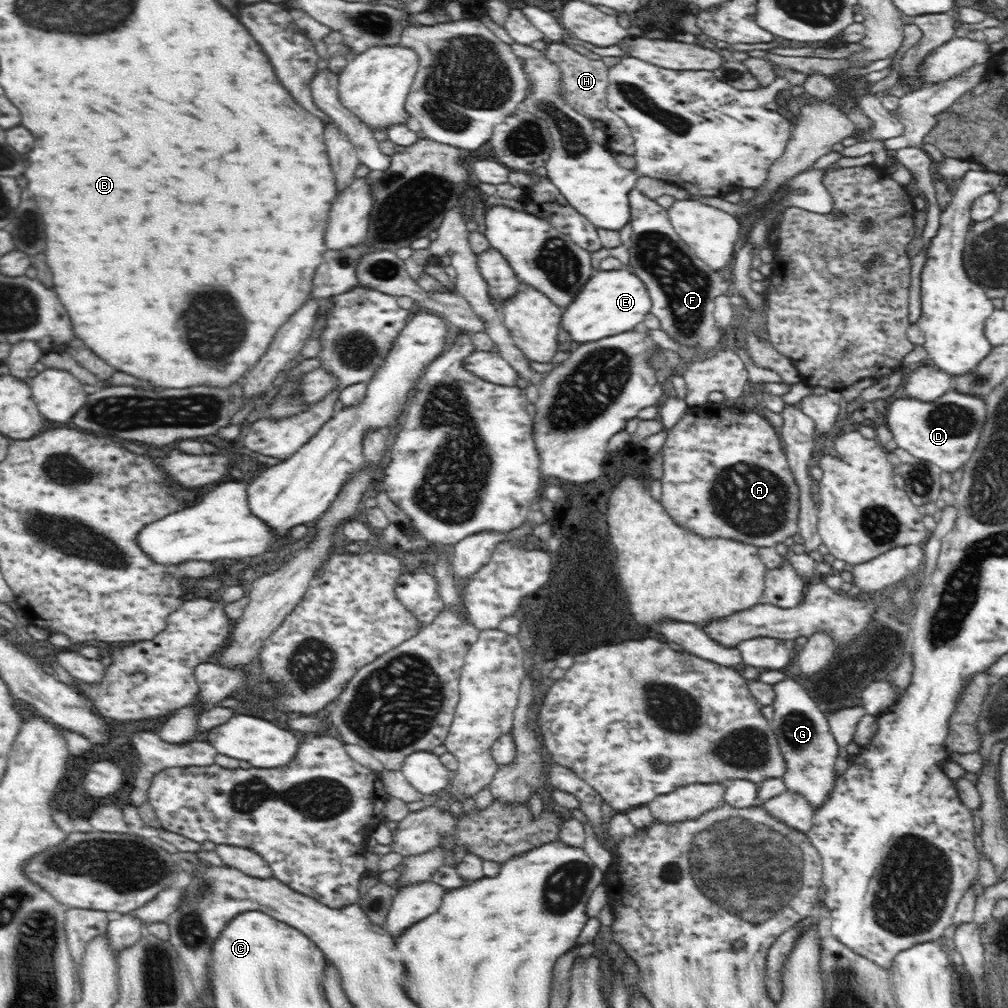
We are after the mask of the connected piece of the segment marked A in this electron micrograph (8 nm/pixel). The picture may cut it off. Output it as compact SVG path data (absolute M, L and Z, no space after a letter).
M711 402L700 407L690 407L684 416L668 429L662 446L664 474L662 474L662 498L664 510L674 522L702 538L727 538L745 545L774 547L778 542L799 533L800 502L799 485L792 474L787 456L782 454L781 438L758 412L742 414L738 407Z

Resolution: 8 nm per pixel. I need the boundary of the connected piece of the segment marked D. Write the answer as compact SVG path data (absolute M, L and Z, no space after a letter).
M954 390L946 392L934 402L908 398L894 400L887 414L878 417L878 423L883 422L892 432L897 448L903 448L915 458L933 463L940 470L950 473L967 465L986 421L987 410L983 398Z

